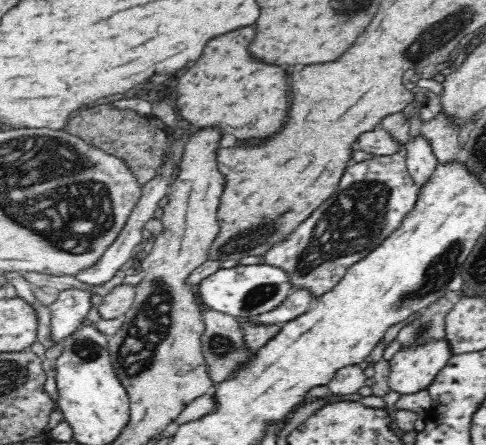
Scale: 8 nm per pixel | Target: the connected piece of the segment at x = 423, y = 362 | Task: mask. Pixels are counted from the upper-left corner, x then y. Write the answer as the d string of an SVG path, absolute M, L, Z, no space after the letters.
M445 336L429 338L420 344L405 344L389 359L390 372L388 385L400 394L415 393L417 390L425 390L433 383L434 377L447 365L453 357L453 348Z

